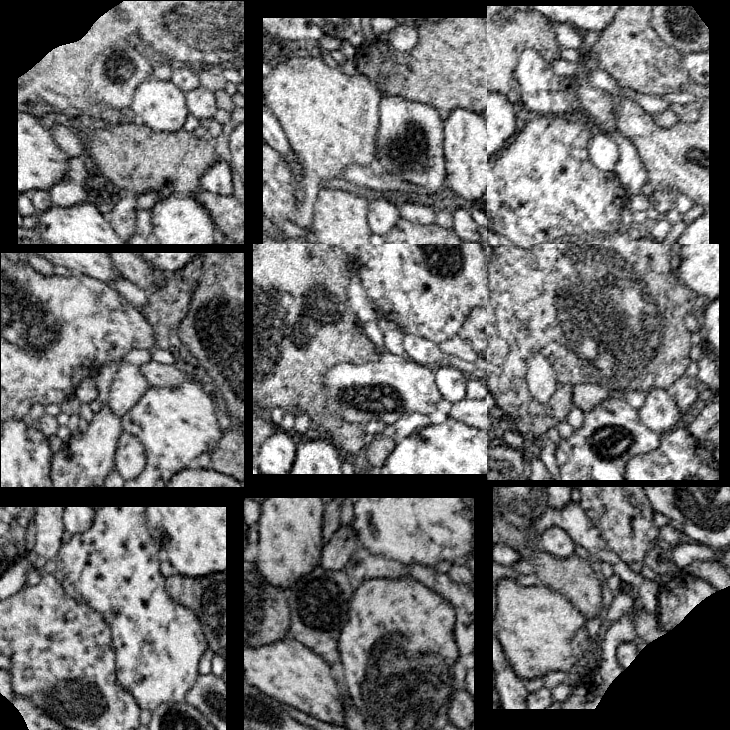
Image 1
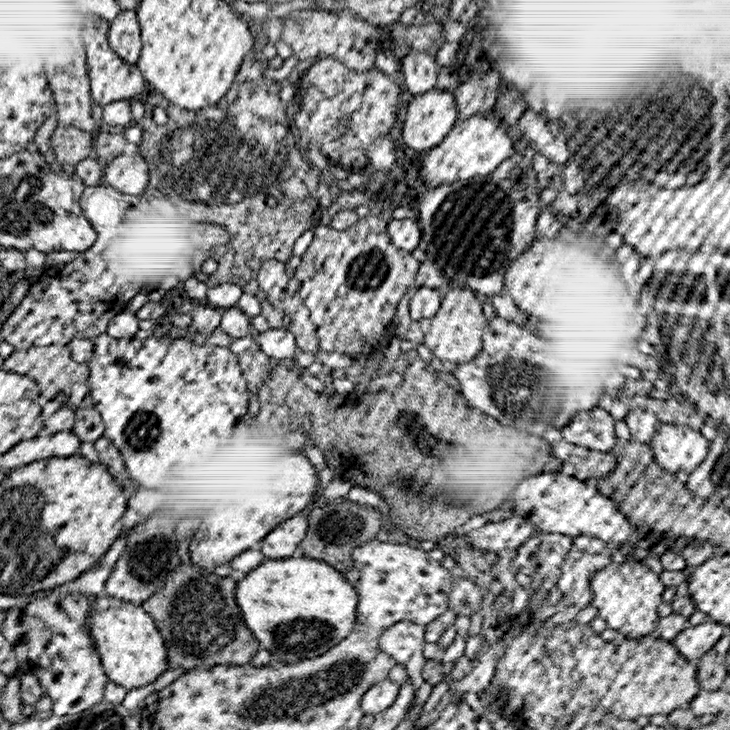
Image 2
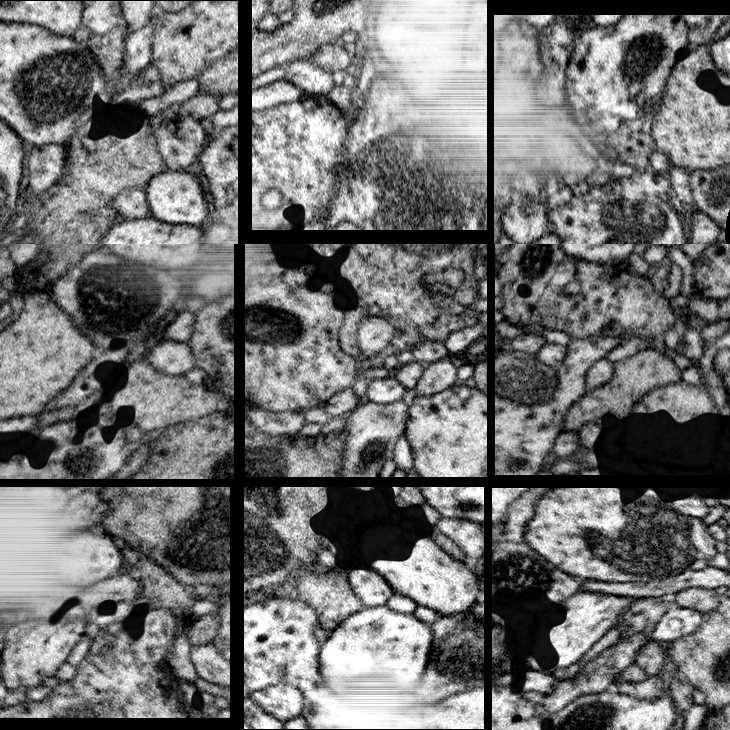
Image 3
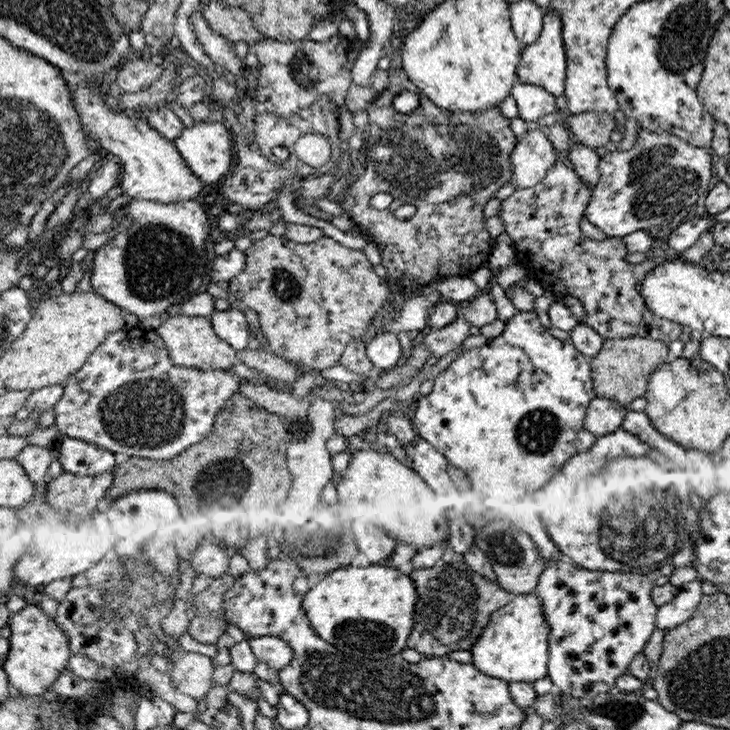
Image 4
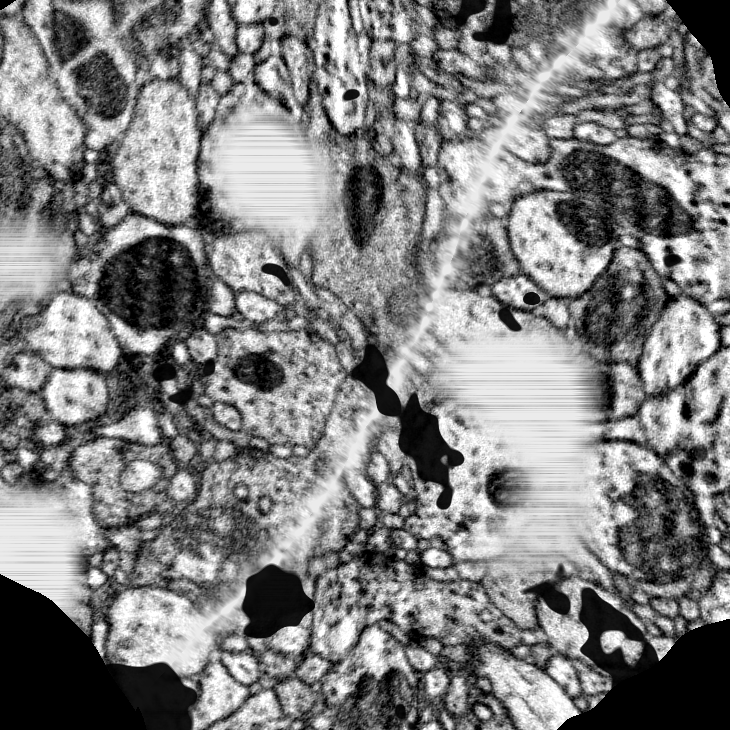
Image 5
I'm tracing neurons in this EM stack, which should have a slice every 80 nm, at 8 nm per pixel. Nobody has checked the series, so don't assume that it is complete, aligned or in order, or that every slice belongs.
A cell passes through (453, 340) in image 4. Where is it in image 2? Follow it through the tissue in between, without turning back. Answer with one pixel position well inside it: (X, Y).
(254, 366)

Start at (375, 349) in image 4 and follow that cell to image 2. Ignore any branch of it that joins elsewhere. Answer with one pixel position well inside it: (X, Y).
(277, 343)

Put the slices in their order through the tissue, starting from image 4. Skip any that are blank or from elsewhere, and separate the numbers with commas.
4, 5, 2, 3, 1

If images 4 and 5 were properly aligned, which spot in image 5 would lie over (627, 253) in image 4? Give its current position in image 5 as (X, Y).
(417, 634)

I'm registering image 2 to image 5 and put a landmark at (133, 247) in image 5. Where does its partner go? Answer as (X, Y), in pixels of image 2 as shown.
(512, 230)

